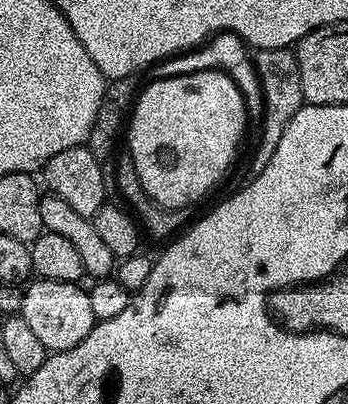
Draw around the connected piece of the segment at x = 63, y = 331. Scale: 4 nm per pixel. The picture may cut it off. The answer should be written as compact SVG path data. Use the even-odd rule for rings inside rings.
M40 278L26 284L19 314L41 340L41 345L45 345L51 353L73 349L73 345L85 341L97 322L93 317L86 290L79 283L62 283Z

